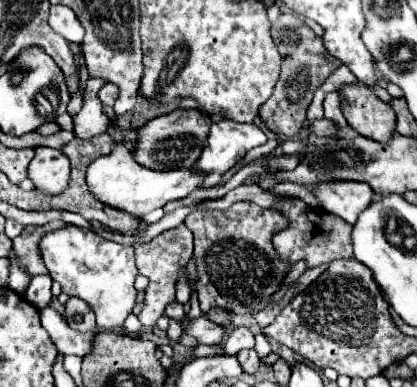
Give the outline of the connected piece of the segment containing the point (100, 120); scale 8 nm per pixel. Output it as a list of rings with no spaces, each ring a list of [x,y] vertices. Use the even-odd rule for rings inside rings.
[[[88,79],[84,89],[84,103],[82,109],[72,117],[74,119],[74,133],[80,139],[92,139],[102,135],[112,125],[112,119],[104,113],[102,103],[98,101],[98,89],[104,85],[102,79]]]

